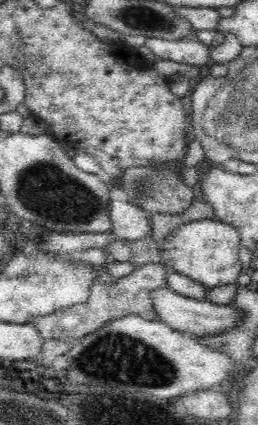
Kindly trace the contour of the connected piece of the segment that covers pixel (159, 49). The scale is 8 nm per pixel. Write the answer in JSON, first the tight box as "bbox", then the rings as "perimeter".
{"bbox":[145,37,210,68],"perimeter":[[[150,37],[146,38],[145,46],[156,56],[156,59],[186,63],[196,68],[206,65],[210,57],[210,47],[188,39],[170,41]]]}

